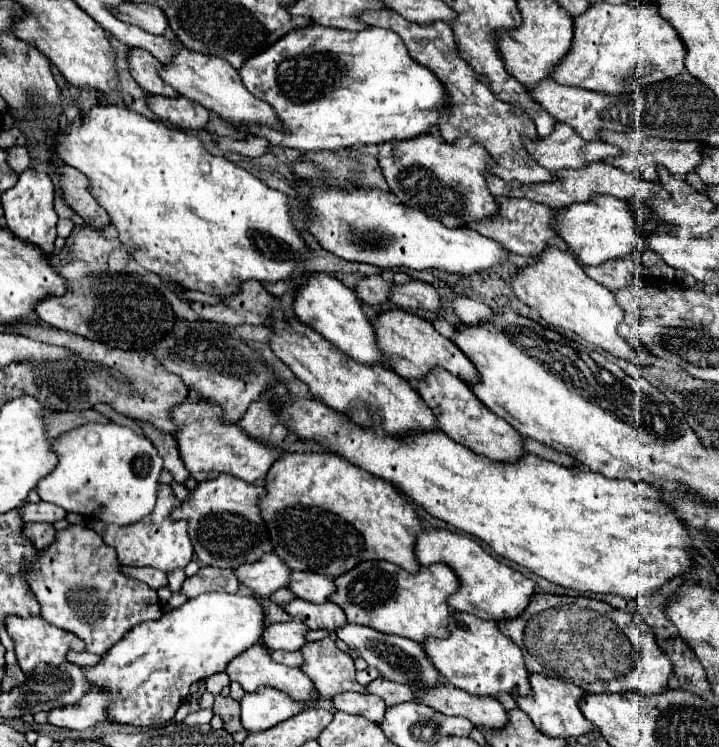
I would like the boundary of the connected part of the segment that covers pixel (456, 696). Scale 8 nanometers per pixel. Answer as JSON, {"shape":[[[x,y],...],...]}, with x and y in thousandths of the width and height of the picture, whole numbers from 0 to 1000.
{"shape":[[[616,917],[616,922],[605,922],[605,928],[577,928],[577,933],[616,957],[647,960],[661,973],[697,979],[711,968],[705,949],[694,938],[652,933],[652,928],[644,928],[644,922],[633,922],[627,917]]]}

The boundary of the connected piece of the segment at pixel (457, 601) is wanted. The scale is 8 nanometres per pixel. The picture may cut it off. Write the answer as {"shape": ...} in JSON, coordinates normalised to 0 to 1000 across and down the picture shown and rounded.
{"shape":[[[597,708],[586,714],[577,738],[586,756],[597,759],[602,754],[619,754],[633,762],[633,767],[638,767],[641,788],[638,794],[630,794],[624,810],[641,821],[655,821],[688,834],[719,829],[733,815],[741,794],[747,791],[744,778],[713,759],[688,751],[661,722],[650,716],[627,714],[622,708]]]}

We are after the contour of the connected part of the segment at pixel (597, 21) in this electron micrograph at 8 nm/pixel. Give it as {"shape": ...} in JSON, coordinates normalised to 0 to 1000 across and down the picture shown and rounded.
{"shape":[[[878,1],[878,4],[825,4],[805,28],[800,28],[800,60],[789,74],[789,82],[772,92],[772,108],[780,114],[803,114],[836,124],[875,124],[889,114],[905,114],[928,103],[939,103],[953,95],[953,58],[947,55],[939,36],[917,20],[908,1]]]}

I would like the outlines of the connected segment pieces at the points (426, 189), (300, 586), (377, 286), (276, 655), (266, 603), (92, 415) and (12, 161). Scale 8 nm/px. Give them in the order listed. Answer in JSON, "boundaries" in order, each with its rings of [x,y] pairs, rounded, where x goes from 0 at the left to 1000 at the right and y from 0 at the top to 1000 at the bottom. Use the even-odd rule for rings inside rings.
{"boundaries":[[[[605,181],[599,183],[577,183],[577,189],[544,189],[527,194],[527,221],[538,240],[541,253],[555,264],[555,269],[572,280],[583,280],[597,290],[613,296],[619,304],[650,304],[650,299],[672,296],[694,288],[694,274],[677,250],[677,234],[683,232],[683,221],[688,218],[666,194],[655,194],[655,189],[638,189],[638,194],[622,194],[611,189]]],[[[410,764],[405,770],[405,791],[410,794],[410,799],[424,802],[430,807],[452,807],[469,791],[469,786],[458,772]]],[[[516,368],[505,376],[499,376],[494,392],[505,406],[513,408],[530,408],[530,406],[541,406],[541,395],[544,395],[544,376],[535,376],[530,368]]],[[[374,871],[377,882],[402,893],[419,893],[421,880],[416,880],[416,871]]],[[[363,802],[363,810],[369,813],[369,823],[371,823],[371,834],[382,834],[382,831],[405,831],[408,827],[402,826],[388,810],[382,810],[377,802]]],[[[121,548],[121,550],[110,550],[110,553],[90,550],[90,553],[71,558],[71,585],[82,585],[82,582],[88,582],[99,574],[115,572],[121,566],[154,566],[154,561],[135,553],[132,548]]],[[[15,197],[15,199],[10,199],[10,216],[24,232],[29,232],[32,226],[40,224],[43,213],[40,213],[40,205],[35,197]]]]}

